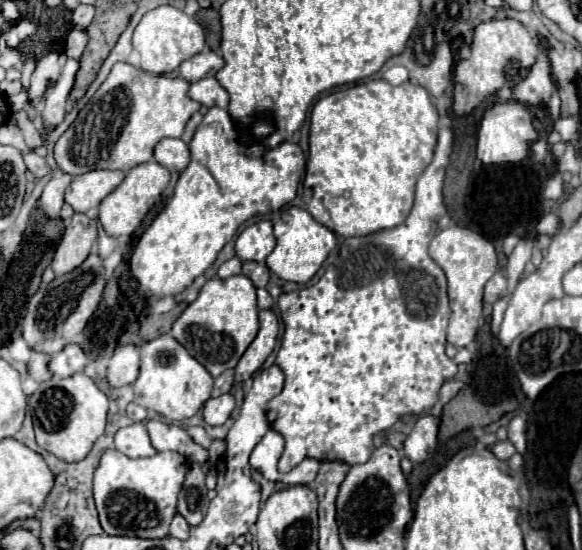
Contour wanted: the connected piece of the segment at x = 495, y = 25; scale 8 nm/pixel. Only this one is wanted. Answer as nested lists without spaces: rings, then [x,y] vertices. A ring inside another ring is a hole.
[[[493,18],[481,22],[473,32],[471,56],[455,66],[455,94],[453,94],[455,116],[465,116],[473,112],[487,96],[491,96],[499,88],[515,86],[517,82],[521,82],[533,68],[535,60],[537,60],[537,46],[527,28],[519,20]]]

